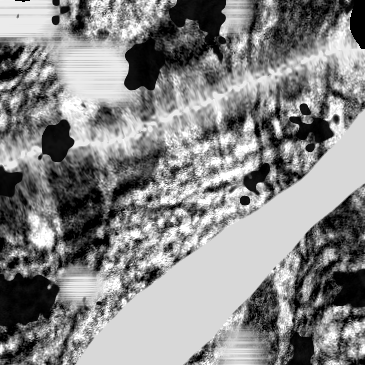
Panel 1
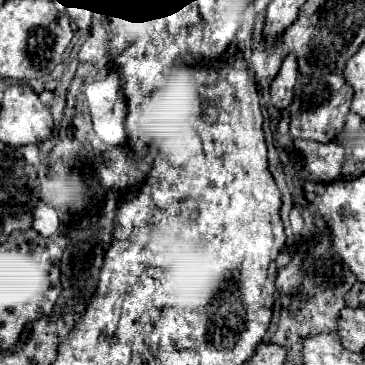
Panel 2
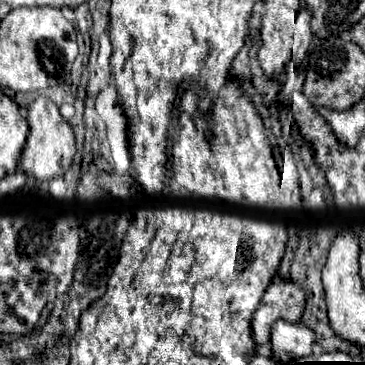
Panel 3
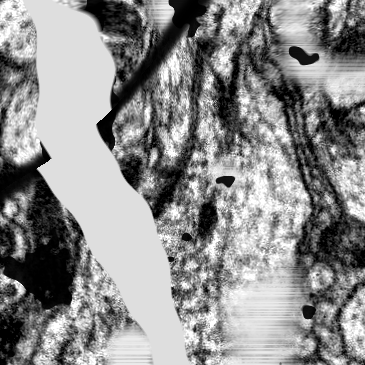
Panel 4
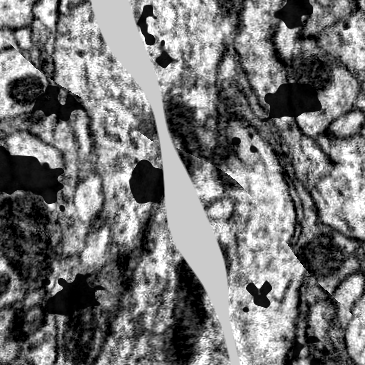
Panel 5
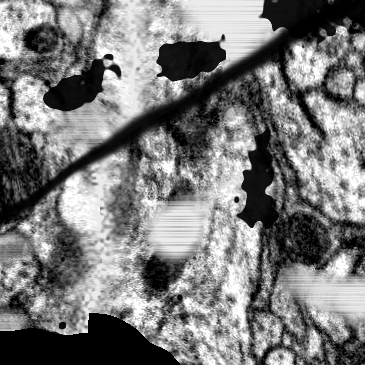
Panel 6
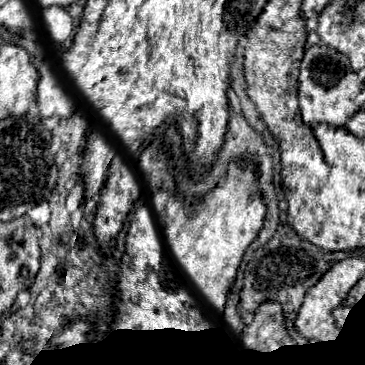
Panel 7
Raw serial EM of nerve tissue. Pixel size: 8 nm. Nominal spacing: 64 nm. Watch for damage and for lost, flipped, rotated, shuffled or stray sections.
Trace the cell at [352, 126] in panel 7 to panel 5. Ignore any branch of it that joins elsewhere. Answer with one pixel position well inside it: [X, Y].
[347, 126]

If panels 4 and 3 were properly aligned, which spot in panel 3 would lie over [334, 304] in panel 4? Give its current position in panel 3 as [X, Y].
[321, 247]

